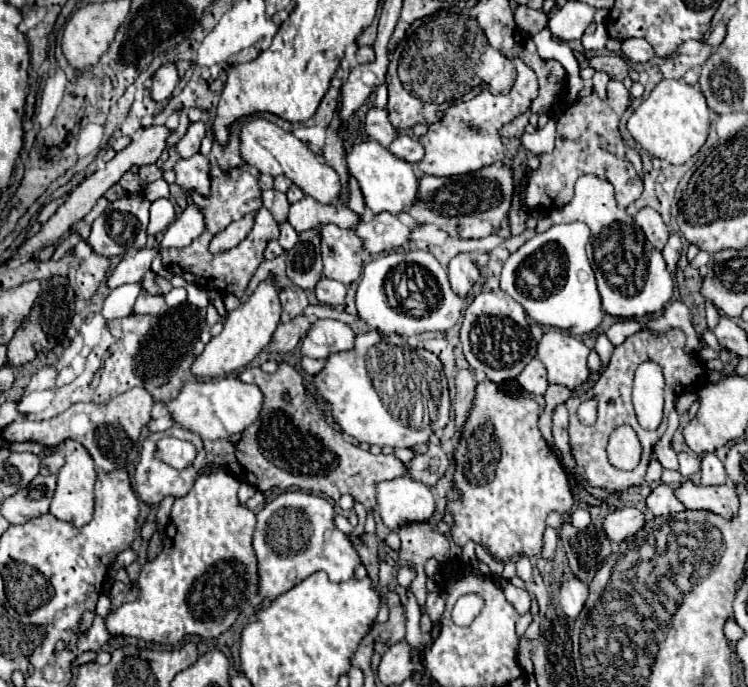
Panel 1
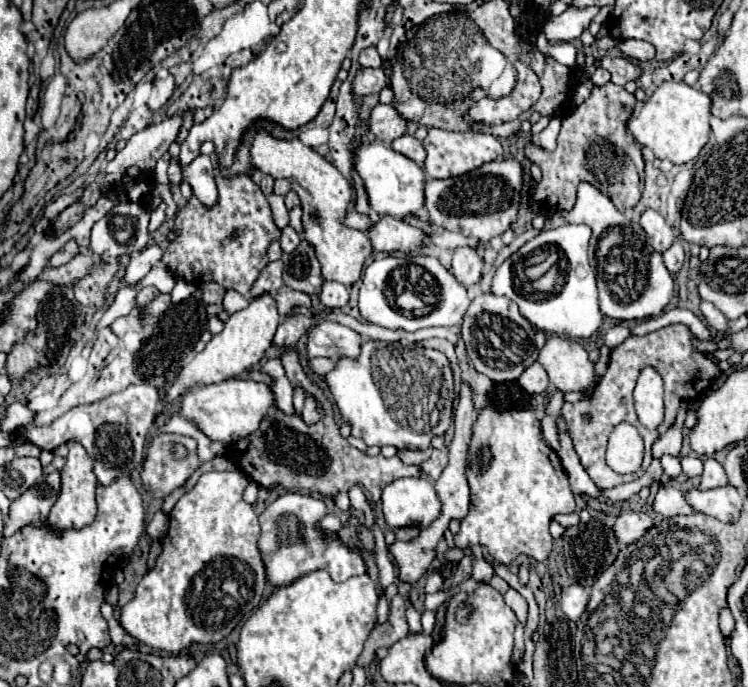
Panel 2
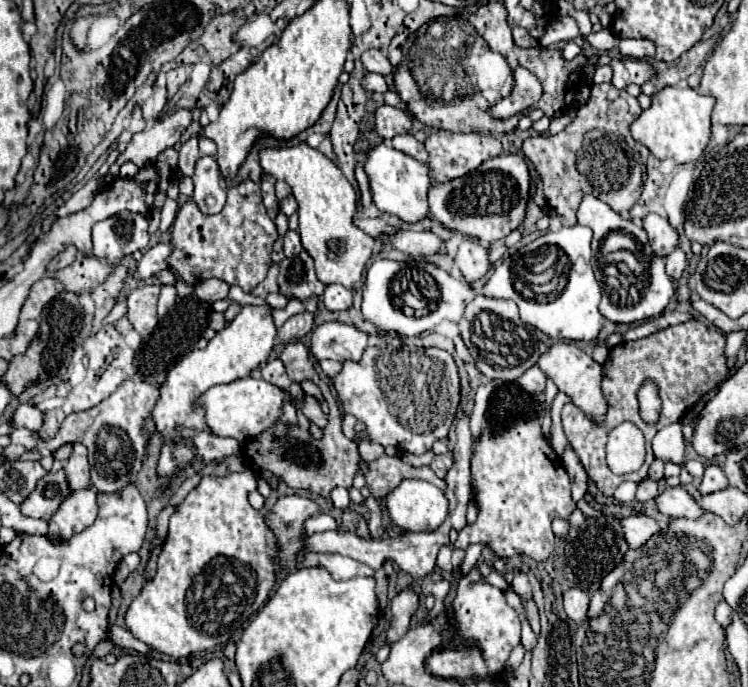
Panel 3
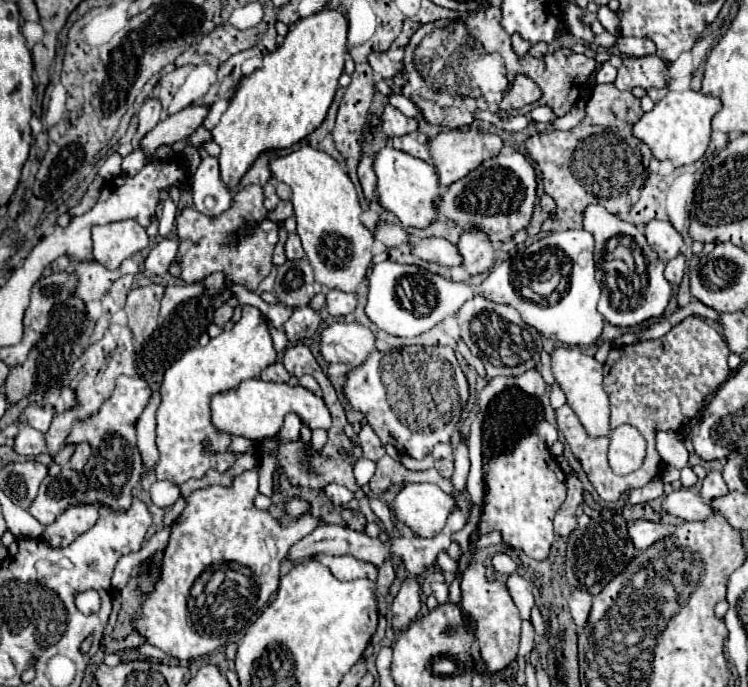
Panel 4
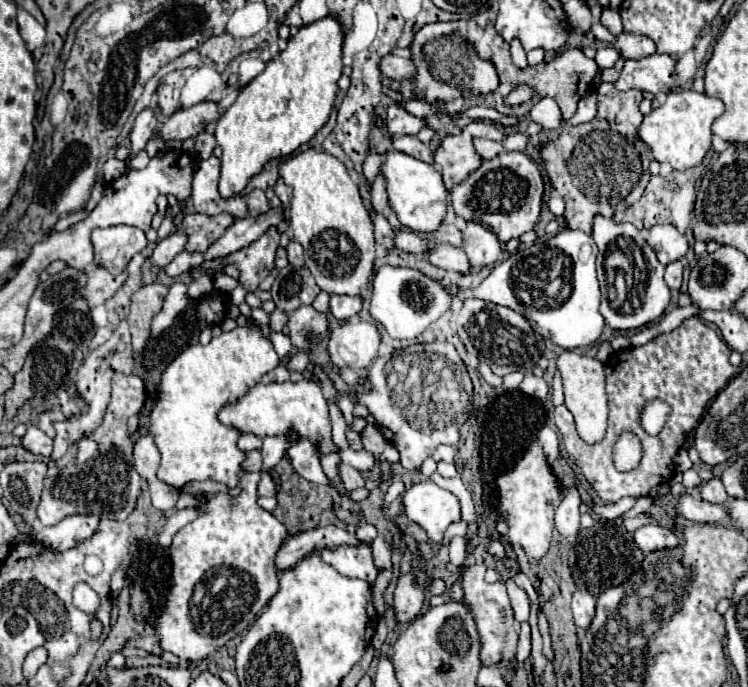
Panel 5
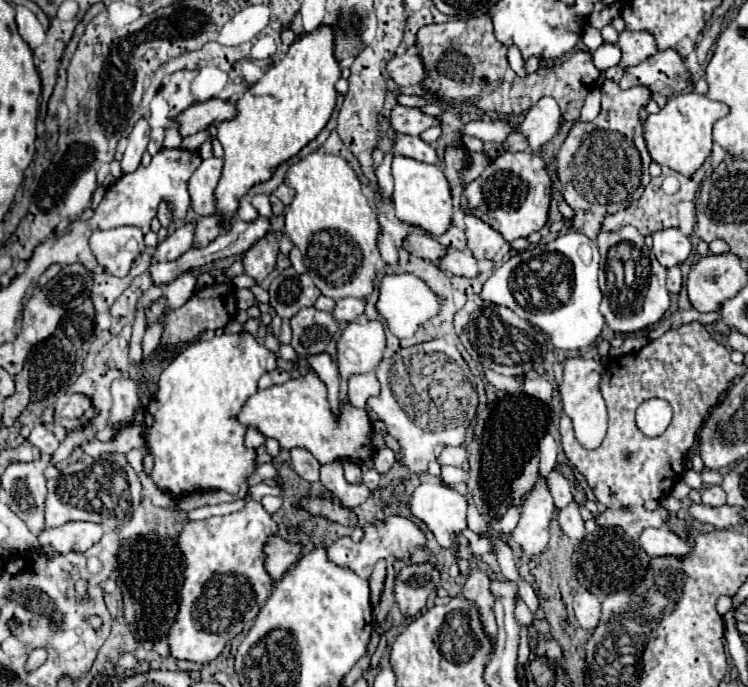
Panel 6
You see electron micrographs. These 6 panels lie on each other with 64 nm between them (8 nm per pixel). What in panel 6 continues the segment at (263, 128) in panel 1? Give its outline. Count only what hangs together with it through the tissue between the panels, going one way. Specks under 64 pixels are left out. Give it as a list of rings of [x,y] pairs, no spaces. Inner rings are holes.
[[[316,150],[290,164],[286,172],[286,184],[296,190],[294,200],[286,210],[286,232],[290,240],[300,248],[308,274],[312,276],[318,290],[334,300],[346,296],[366,298],[374,290],[374,264],[380,260],[380,252],[376,246],[378,220],[374,208],[362,194],[360,180],[354,174],[354,170],[348,166],[344,158]]]

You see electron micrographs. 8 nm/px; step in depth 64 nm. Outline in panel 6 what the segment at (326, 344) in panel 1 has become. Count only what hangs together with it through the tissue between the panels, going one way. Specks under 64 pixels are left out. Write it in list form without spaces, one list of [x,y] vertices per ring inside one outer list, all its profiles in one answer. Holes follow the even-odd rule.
[[[378,320],[372,322],[350,322],[340,338],[336,340],[336,362],[342,376],[340,384],[340,402],[348,404],[346,382],[350,374],[372,372],[380,360],[386,346],[384,326]]]

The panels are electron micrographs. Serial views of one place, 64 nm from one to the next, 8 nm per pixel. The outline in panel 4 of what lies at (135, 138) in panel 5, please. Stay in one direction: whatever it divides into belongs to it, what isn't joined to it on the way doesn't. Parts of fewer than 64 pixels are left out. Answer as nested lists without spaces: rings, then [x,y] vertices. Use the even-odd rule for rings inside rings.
[[[148,98],[144,102],[144,106],[138,112],[138,138],[142,138],[150,128],[154,128],[154,124],[160,122],[160,114],[162,114],[162,104],[158,98]]]

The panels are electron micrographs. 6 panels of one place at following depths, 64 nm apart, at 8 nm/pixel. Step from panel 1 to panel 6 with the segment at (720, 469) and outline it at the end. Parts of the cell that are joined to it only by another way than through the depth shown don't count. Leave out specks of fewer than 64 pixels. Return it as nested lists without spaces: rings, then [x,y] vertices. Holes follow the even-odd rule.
[[[716,484],[714,486],[706,486],[702,490],[702,502],[704,504],[710,504],[710,506],[722,506],[722,504],[726,504],[726,494]]]

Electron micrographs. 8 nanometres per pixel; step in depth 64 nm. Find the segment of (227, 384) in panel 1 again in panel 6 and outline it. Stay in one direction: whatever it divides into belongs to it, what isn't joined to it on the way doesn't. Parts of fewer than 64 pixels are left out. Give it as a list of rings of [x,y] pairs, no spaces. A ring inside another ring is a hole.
[[[308,372],[298,380],[288,380],[286,384],[258,390],[246,400],[236,420],[246,428],[256,428],[266,438],[276,438],[284,450],[296,446],[310,450],[320,464],[332,462],[336,458],[344,460],[350,456],[354,458],[372,456],[374,454],[370,438],[372,424],[368,420],[368,414],[360,408],[354,408],[352,404],[340,408],[340,412],[342,412],[340,422],[336,422],[326,400],[324,382],[316,376],[316,372]]]

